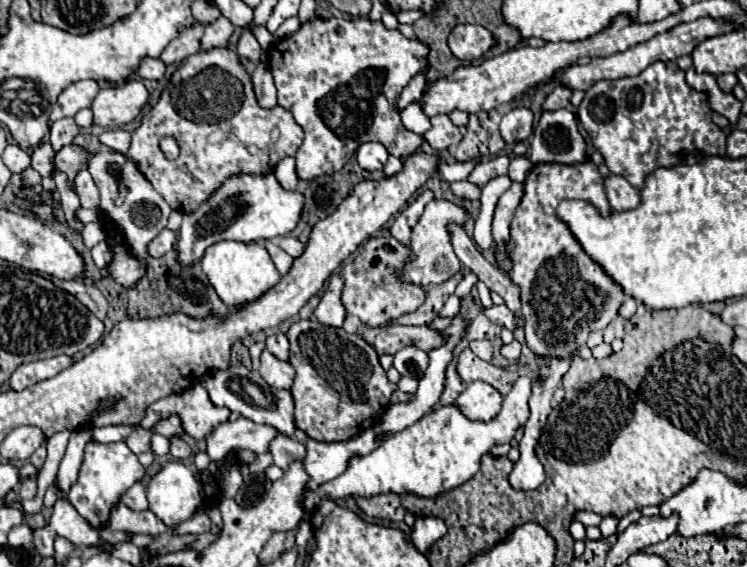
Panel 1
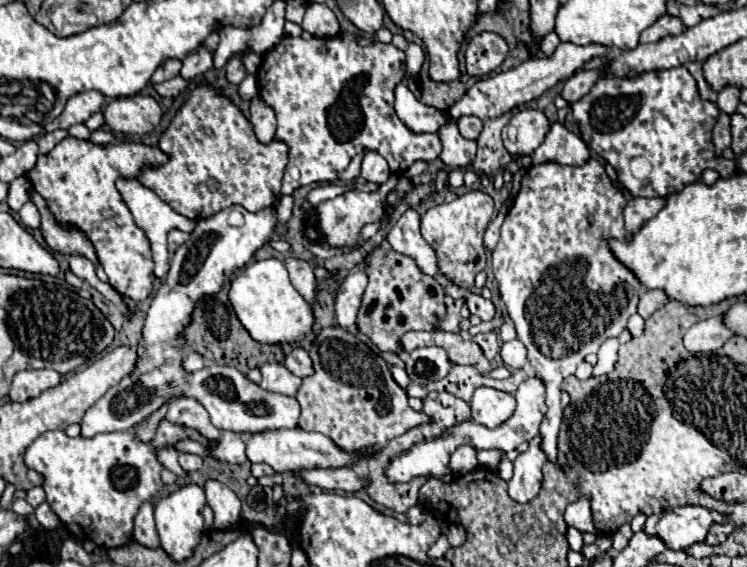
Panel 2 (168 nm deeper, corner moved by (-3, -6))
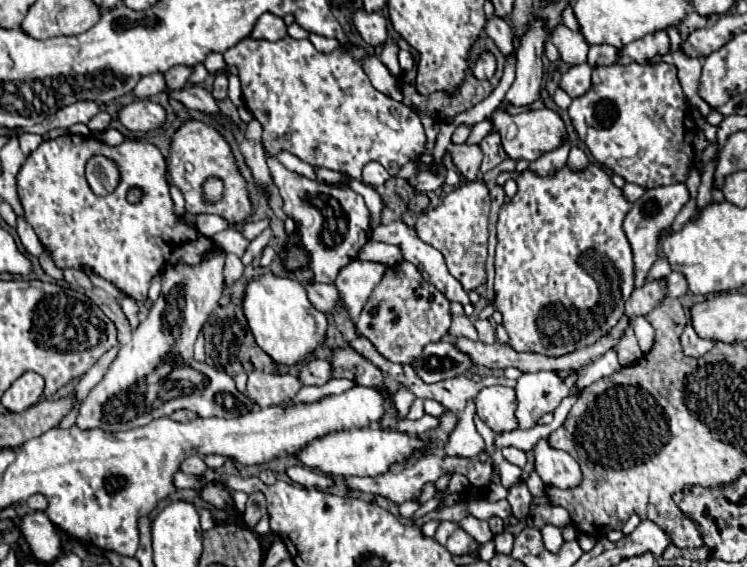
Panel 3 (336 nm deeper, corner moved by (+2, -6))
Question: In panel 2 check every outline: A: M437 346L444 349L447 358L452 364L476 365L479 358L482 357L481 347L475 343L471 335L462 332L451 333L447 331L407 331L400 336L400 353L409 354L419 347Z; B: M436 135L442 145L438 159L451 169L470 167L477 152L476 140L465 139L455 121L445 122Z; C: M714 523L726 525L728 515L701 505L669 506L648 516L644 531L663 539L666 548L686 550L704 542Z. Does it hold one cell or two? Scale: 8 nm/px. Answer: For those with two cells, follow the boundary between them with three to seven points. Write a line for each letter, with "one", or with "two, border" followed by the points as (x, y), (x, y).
A: one
B: one
C: one

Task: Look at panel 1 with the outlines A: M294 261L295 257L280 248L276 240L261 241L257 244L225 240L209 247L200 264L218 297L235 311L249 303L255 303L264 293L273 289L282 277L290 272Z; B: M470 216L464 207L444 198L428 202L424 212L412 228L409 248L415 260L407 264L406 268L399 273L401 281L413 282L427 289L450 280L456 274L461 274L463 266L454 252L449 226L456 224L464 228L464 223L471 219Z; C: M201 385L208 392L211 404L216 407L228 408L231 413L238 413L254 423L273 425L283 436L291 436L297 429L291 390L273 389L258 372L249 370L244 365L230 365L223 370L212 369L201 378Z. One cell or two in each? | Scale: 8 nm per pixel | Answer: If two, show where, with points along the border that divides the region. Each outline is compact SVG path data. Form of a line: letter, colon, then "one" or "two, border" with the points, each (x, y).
A: two, border (262, 241), (275, 268), (283, 275)
B: one
C: one

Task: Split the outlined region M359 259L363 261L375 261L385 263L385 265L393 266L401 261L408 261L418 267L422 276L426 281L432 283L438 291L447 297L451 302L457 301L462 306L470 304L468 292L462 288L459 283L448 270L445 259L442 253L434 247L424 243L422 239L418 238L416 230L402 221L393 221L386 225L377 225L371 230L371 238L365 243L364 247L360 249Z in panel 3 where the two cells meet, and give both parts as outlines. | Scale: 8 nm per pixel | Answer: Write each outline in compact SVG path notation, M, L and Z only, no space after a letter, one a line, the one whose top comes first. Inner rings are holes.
M393 221L392 223L390 222L386 225L377 225L376 228L371 230L371 238L372 240L380 243L397 245L397 247L400 247L401 255L403 255L403 261L408 261L409 263L416 265L422 276L424 276L424 279L432 283L432 285L444 294L451 302L457 301L457 303L461 303L462 306L471 303L468 298L468 292L466 292L466 290L462 288L462 284L459 283L452 274L450 274L450 270L448 270L448 266L446 265L442 253L434 247L428 245L428 243L424 243L422 239L418 238L416 230L414 230L411 226L403 223L402 221Z
M370 238L364 247L360 249L359 259L393 266L397 265L397 263L401 263L403 255L401 255L401 249L397 247L397 245L380 243Z

